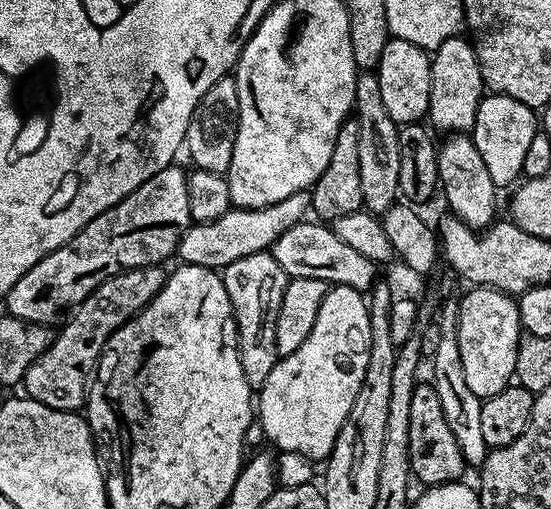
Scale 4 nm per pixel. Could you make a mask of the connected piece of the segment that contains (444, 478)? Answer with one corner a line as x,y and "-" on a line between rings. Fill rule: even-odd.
423,382
413,389
413,402
409,408
409,461
412,476
418,482
420,479
422,486
428,488
462,480
465,464
457,439
449,429
449,421
445,421
437,389
430,382

